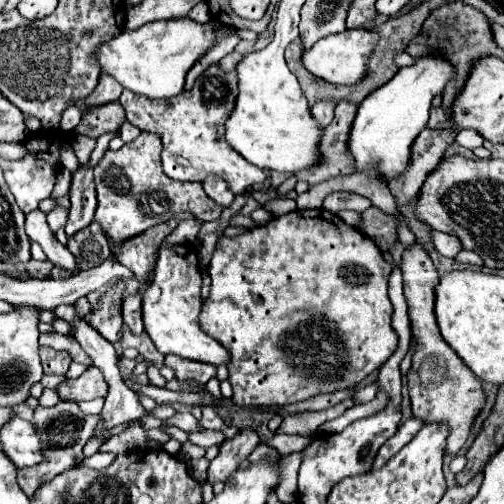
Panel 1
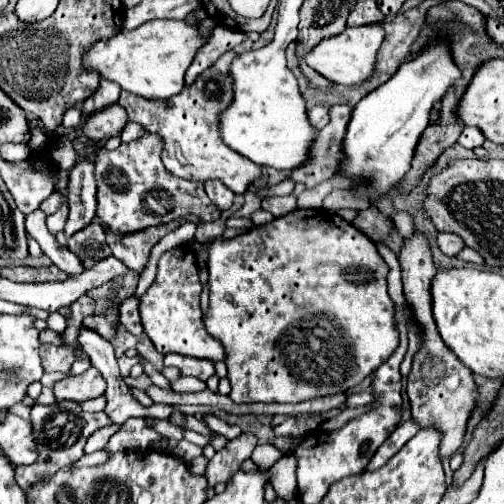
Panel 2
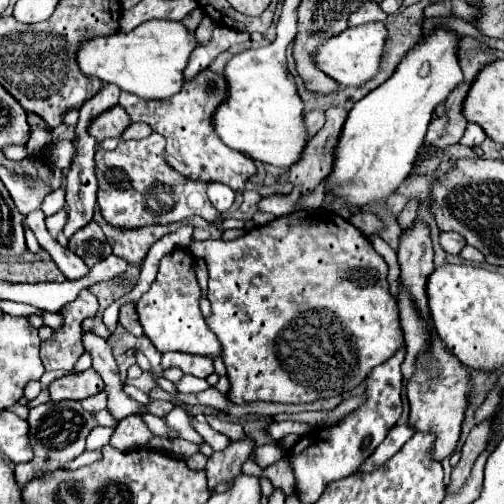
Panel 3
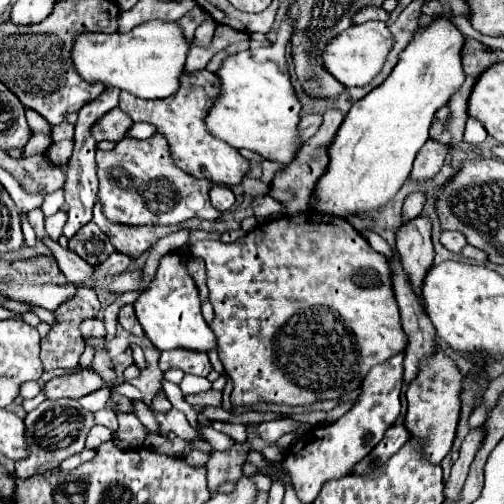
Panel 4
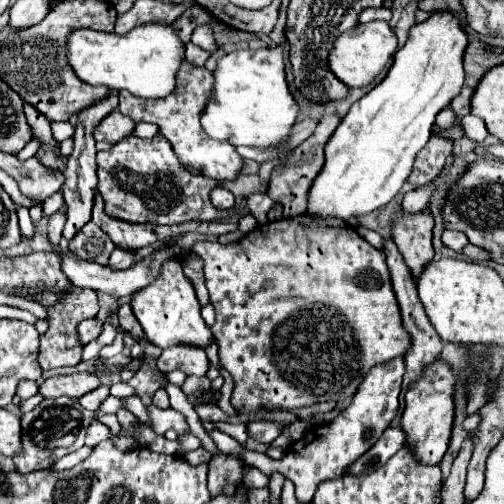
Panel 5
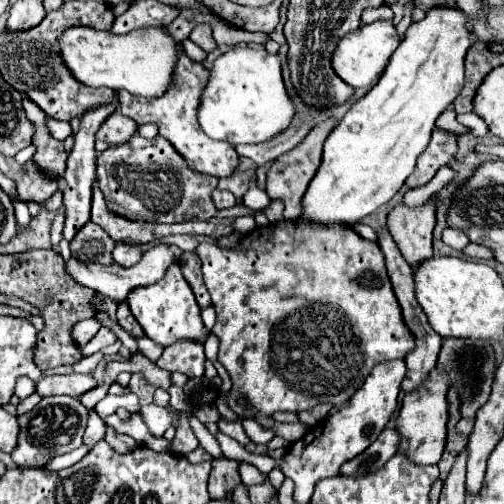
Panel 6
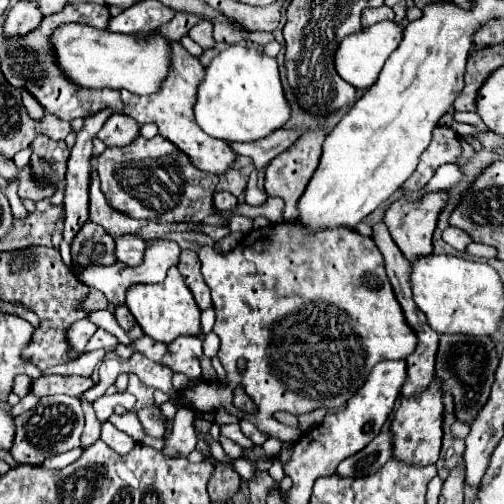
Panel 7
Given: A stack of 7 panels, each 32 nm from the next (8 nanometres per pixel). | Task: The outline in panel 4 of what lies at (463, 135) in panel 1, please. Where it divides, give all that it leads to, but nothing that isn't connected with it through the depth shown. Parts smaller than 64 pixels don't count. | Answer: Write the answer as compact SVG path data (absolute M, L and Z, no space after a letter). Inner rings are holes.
M468 117L466 121L466 134L464 134L464 140L470 142L470 144L480 144L480 142L484 142L486 136L488 136L488 132L484 130L484 126L482 126L478 120Z

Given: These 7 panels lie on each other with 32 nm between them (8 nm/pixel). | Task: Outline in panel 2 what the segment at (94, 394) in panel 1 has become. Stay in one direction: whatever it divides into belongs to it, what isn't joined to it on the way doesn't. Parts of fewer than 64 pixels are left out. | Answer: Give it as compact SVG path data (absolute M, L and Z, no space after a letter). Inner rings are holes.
M88 368L80 376L66 376L58 380L52 388L54 398L58 402L60 400L74 400L74 402L90 400L104 394L104 390L106 390L106 382L100 376L100 372L96 372L96 368Z

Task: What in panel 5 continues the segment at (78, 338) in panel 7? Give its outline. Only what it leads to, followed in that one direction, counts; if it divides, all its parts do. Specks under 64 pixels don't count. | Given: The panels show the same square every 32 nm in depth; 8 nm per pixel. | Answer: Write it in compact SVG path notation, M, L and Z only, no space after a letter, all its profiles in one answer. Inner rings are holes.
M94 318L92 320L82 320L78 324L78 328L76 328L78 338L80 338L82 344L88 344L90 340L94 340L100 334L100 330L102 330L102 322L100 320L94 320Z

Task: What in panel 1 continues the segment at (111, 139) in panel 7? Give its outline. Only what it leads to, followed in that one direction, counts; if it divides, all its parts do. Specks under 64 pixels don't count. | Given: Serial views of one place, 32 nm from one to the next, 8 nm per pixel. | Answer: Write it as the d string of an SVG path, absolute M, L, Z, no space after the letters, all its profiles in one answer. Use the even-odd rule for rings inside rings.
M118 102L104 104L92 110L86 110L86 106L82 106L82 122L74 130L90 138L100 138L106 132L118 132L124 120L126 112Z

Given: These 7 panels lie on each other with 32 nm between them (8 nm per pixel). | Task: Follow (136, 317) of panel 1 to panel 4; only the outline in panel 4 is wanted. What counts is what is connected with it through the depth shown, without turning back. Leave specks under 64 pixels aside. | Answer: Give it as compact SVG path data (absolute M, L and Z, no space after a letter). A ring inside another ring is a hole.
M126 304L120 308L120 314L118 314L118 324L128 330L130 334L134 336L144 336L142 328L140 328L140 322L136 320L136 314L132 312L132 304Z

